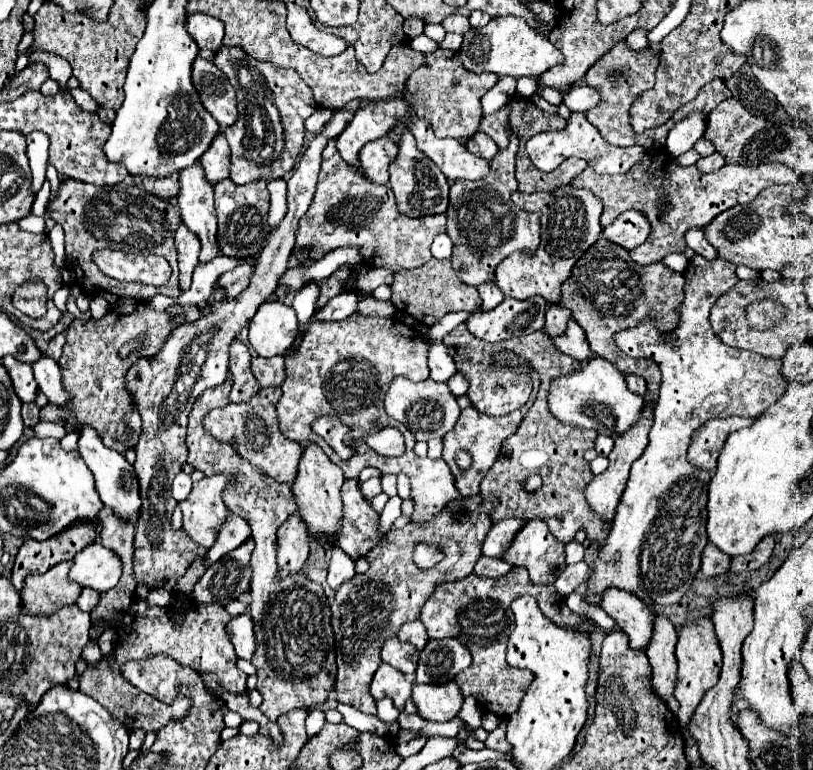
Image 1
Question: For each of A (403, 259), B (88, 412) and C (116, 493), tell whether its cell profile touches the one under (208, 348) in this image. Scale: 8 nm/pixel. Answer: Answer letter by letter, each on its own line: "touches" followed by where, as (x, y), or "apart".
A: touches (313, 193)
B: touches (129, 391)
C: touches (140, 492)

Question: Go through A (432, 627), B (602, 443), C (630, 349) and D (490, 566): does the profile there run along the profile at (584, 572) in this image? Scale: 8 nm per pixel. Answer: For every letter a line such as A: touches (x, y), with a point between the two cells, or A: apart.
A: touches (558, 592)
B: apart
C: touches (589, 575)
D: apart

